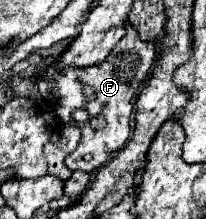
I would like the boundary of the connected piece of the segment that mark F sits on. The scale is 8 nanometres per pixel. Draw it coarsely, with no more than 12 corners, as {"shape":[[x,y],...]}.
{"shape":[[132,24],[94,68],[38,80],[62,124],[84,108],[70,170],[96,172],[130,136],[156,60]]}

